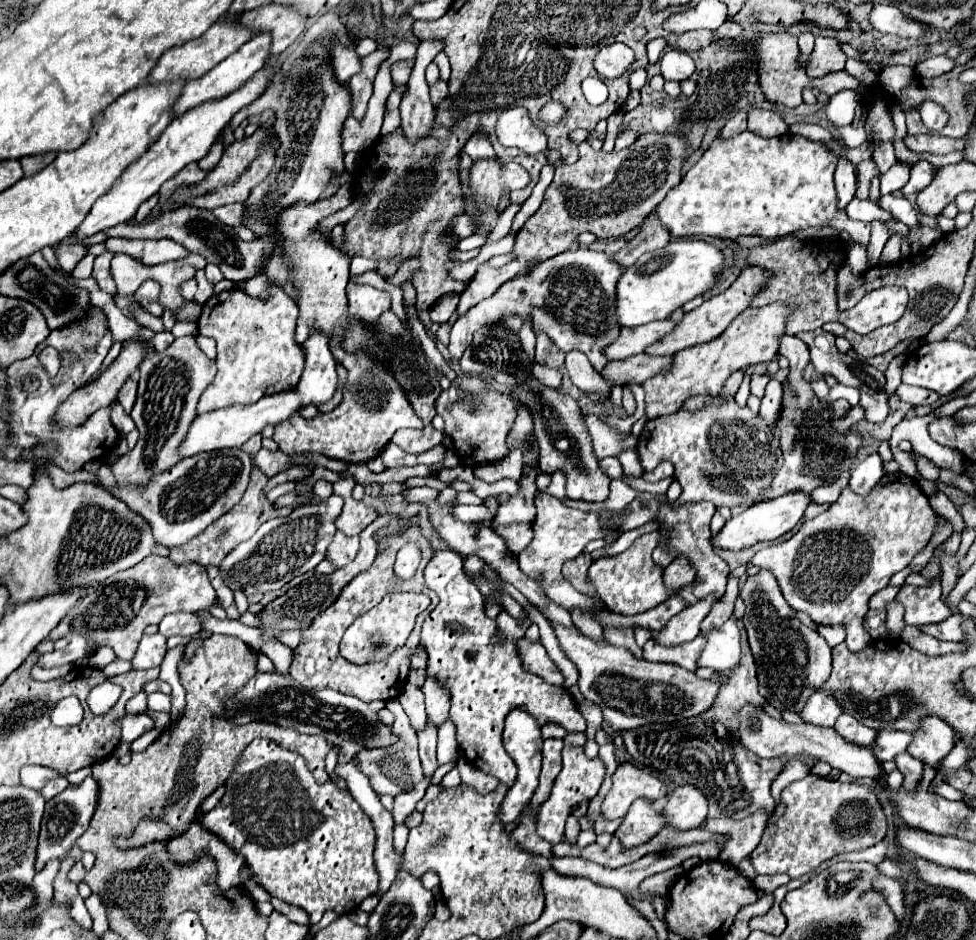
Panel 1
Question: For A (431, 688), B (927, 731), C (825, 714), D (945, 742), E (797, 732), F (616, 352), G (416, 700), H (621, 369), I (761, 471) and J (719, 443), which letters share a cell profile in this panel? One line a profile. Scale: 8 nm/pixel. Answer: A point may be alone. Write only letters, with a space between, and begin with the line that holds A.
A
B D
C
E
F
G
H
I J

